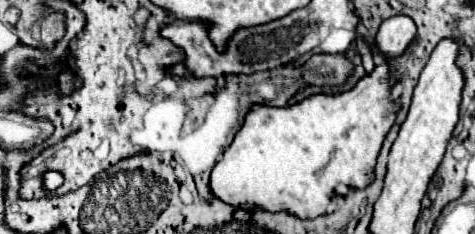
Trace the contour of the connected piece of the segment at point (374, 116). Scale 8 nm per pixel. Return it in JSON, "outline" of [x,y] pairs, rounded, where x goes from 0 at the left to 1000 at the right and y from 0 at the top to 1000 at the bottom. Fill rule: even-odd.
{"outline":[[[859,68],[817,77],[796,128],[804,265],[745,385],[712,410],[665,402],[602,462],[535,453],[518,487],[509,556],[446,726],[446,821],[488,880],[547,872],[552,889],[606,889],[632,932],[665,932],[686,906],[707,786],[775,795],[804,598],[825,547],[838,462],[838,436],[821,427],[825,333],[808,256],[851,222],[872,154],[876,103]]]}

